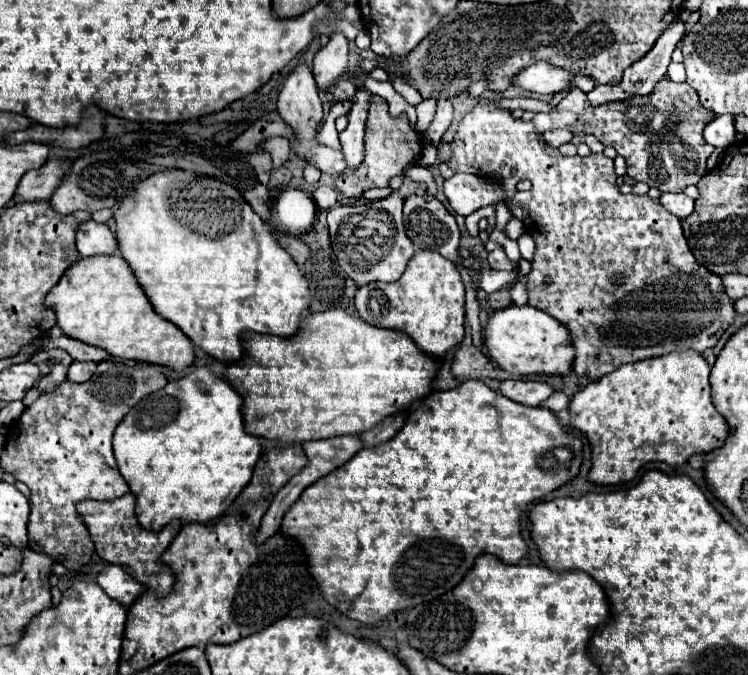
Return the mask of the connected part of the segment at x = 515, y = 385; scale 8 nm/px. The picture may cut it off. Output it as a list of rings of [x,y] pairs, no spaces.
[[[506,379],[500,385],[500,393],[506,395],[512,401],[524,403],[524,405],[540,405],[546,401],[556,389],[550,383],[544,381],[528,381],[528,379]]]

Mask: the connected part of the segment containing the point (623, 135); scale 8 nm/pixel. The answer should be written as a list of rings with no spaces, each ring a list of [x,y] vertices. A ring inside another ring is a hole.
[[[664,77],[646,97],[632,95],[624,101],[604,103],[600,107],[590,107],[586,95],[574,89],[558,103],[556,111],[536,113],[532,121],[540,134],[564,125],[572,125],[580,137],[592,133],[600,143],[612,145],[616,153],[626,159],[628,175],[634,181],[644,181],[662,193],[680,193],[686,185],[696,185],[706,173],[706,159],[714,147],[704,143],[702,131],[712,117],[716,117],[714,111],[704,111],[704,107],[700,107],[698,95],[688,83],[674,83]],[[668,121],[670,129],[666,129]]]

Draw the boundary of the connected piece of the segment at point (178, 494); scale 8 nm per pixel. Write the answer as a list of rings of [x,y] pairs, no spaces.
[[[196,367],[192,373],[188,373],[188,375],[180,377],[180,379],[168,381],[168,385],[164,389],[160,389],[160,391],[144,397],[136,407],[132,407],[132,411],[122,419],[122,423],[114,431],[114,457],[116,457],[116,463],[118,463],[120,473],[124,475],[126,483],[130,485],[130,491],[136,495],[136,515],[138,515],[140,525],[144,525],[146,529],[152,529],[152,531],[160,531],[172,519],[180,519],[184,523],[188,523],[188,521],[208,523],[208,521],[220,517],[230,507],[230,503],[248,485],[248,481],[252,477],[252,471],[254,471],[254,465],[256,465],[256,461],[260,459],[260,453],[262,453],[260,439],[254,437],[254,435],[248,435],[248,431],[244,431],[244,417],[242,417],[242,411],[240,411],[242,403],[244,401],[230,387],[228,381],[224,381],[218,375],[214,375],[208,367]]]

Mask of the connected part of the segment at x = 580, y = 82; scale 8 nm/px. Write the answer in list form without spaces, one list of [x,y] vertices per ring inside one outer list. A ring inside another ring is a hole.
[[[536,61],[530,67],[524,67],[520,73],[512,77],[512,85],[534,91],[534,93],[556,93],[564,87],[580,87],[584,93],[594,89],[594,81],[586,75],[570,75],[568,71],[548,63],[548,61]]]

